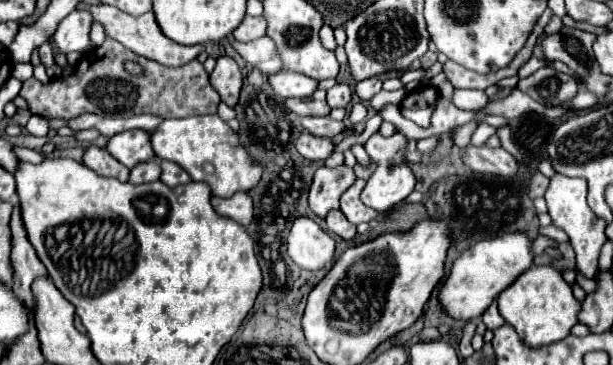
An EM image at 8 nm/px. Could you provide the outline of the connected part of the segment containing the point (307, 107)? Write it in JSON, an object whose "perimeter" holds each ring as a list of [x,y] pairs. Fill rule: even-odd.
{"perimeter":[[[317,89],[311,99],[307,101],[301,101],[301,99],[287,99],[285,101],[285,107],[295,111],[297,115],[301,117],[325,117],[331,113],[331,107],[327,105],[327,99],[325,99],[325,91],[323,89]]]}

